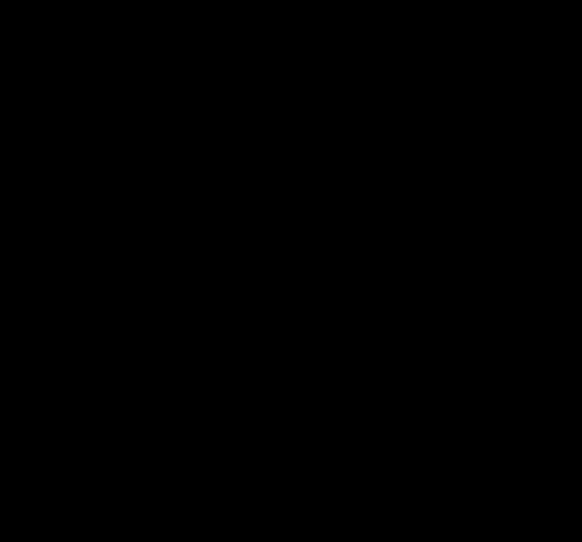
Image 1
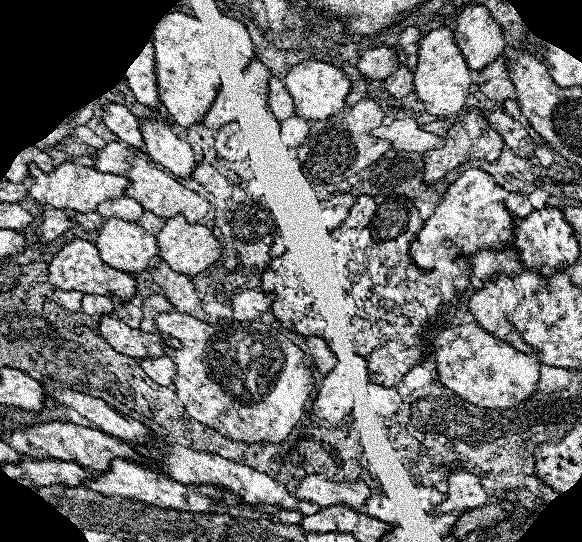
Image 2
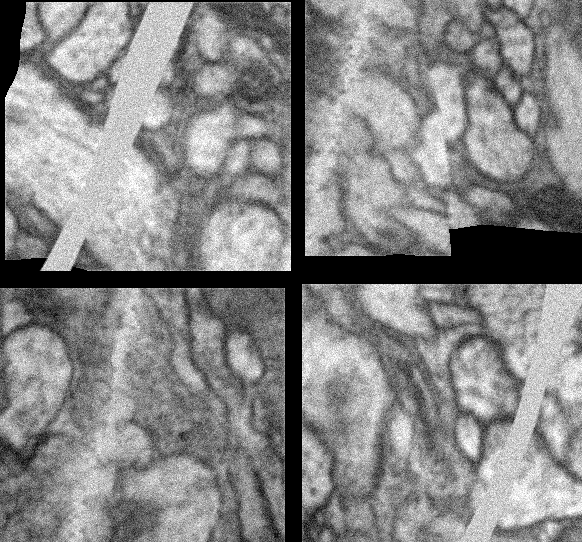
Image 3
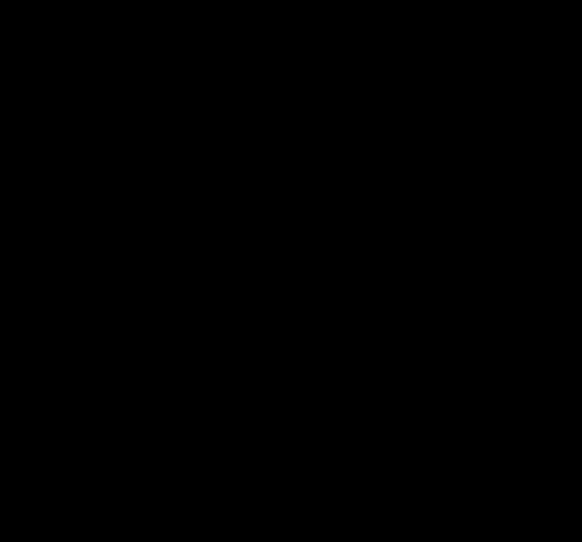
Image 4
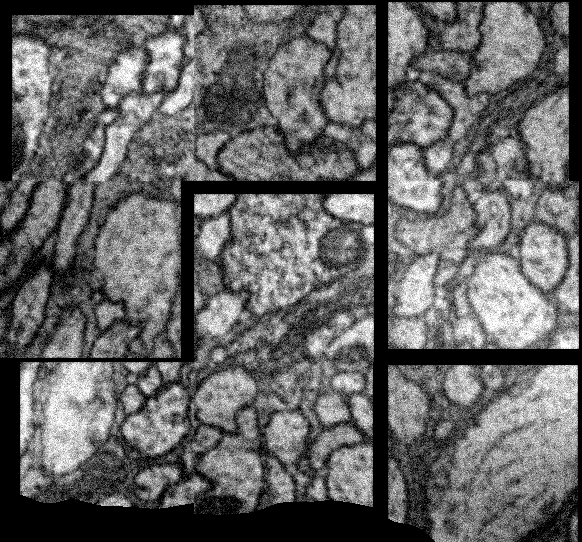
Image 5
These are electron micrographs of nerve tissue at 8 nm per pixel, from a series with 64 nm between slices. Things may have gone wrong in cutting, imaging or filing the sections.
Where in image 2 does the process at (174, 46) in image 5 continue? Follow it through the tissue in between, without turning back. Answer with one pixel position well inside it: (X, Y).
(369, 532)

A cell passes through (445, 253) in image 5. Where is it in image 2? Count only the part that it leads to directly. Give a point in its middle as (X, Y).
(467, 138)

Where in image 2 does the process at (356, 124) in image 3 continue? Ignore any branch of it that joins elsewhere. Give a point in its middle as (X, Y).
(155, 191)

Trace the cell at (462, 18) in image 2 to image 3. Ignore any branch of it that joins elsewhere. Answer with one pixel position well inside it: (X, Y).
(63, 9)

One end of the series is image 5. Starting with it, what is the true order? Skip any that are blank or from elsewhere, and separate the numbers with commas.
5, 3, 2

